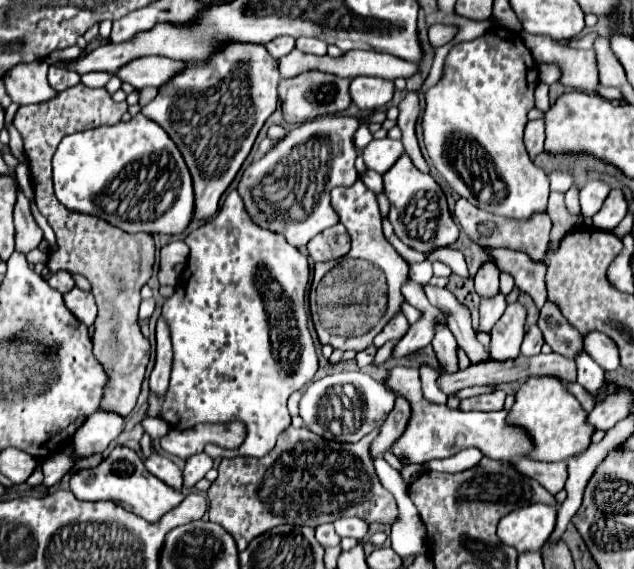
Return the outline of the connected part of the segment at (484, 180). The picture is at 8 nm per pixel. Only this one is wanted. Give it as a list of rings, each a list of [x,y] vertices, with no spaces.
[[[491,28],[483,36],[451,48],[441,80],[429,88],[425,96],[423,136],[433,166],[459,196],[469,198],[481,210],[489,210],[497,216],[529,220],[529,216],[543,214],[547,210],[549,178],[531,162],[523,146],[523,130],[527,124],[527,112],[533,108],[533,90],[537,80],[537,62],[533,60],[519,32]]]

